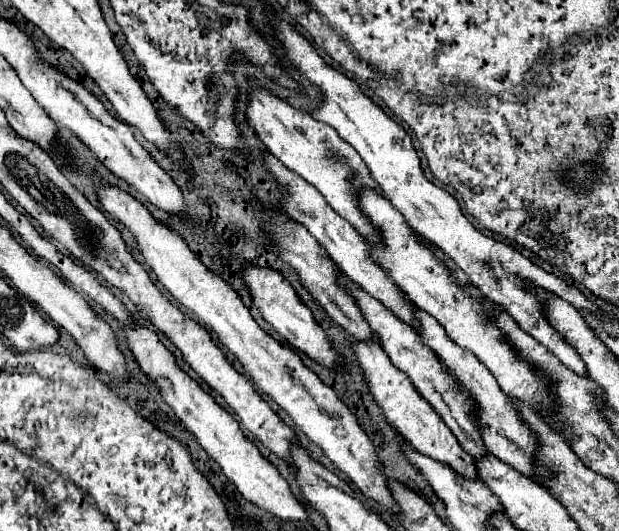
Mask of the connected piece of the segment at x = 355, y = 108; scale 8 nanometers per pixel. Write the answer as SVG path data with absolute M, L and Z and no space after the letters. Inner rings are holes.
M276 21L278 39L286 47L288 59L298 67L298 71L308 77L324 95L324 105L312 111L312 117L332 125L344 141L348 141L364 159L368 165L372 177L378 181L378 185L384 189L386 199L408 217L408 223L426 239L430 239L436 247L440 247L466 275L468 279L486 295L492 297L492 301L500 301L520 321L520 327L530 333L536 341L540 341L544 347L548 347L568 369L572 369L580 377L588 377L588 369L578 355L578 351L564 341L564 337L550 325L544 311L544 301L530 293L532 287L550 291L558 295L560 299L574 305L578 311L590 311L594 319L602 319L598 307L588 301L576 287L564 283L554 273L544 271L542 267L534 265L528 257L524 257L520 251L516 251L512 245L506 245L502 241L496 241L488 235L482 235L468 217L460 211L458 201L446 193L444 189L430 183L420 167L420 159L416 155L416 149L412 145L410 135L394 121L390 119L380 105L376 105L370 97L366 97L360 87L348 79L344 73L336 71L334 67L326 65L324 59L314 51L314 47L288 23Z

